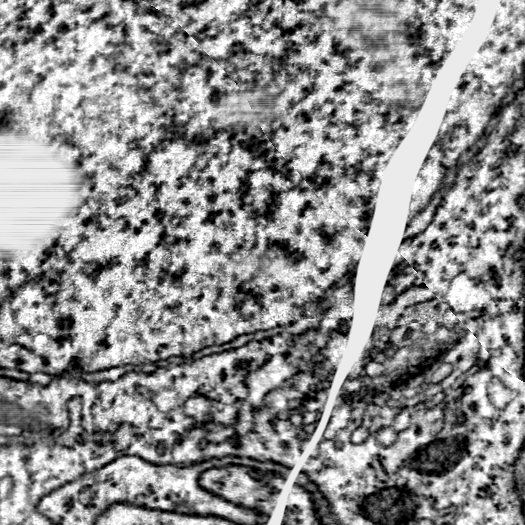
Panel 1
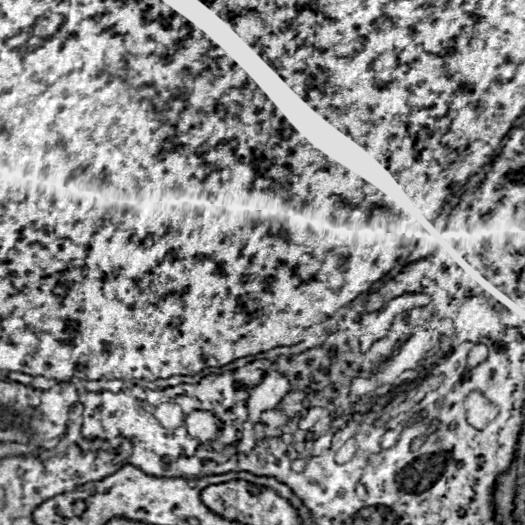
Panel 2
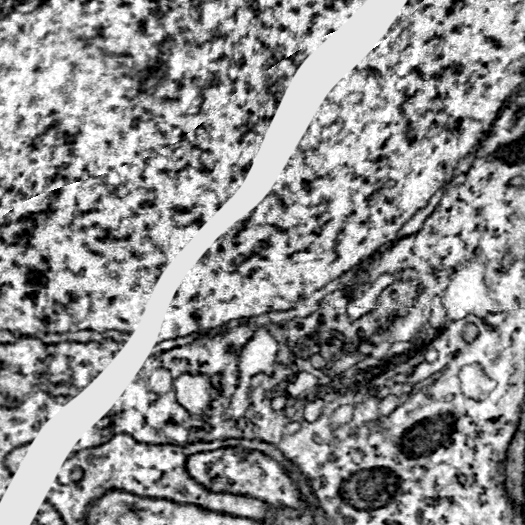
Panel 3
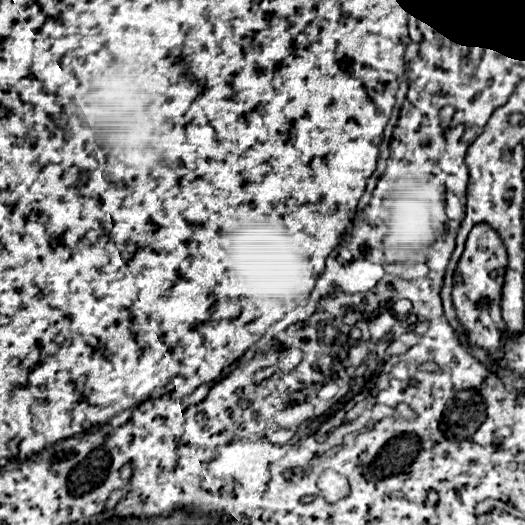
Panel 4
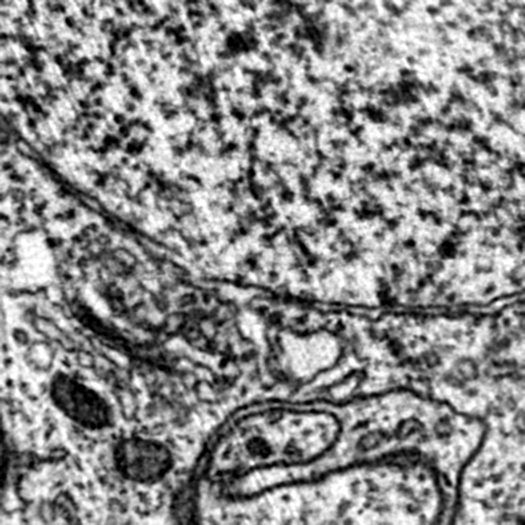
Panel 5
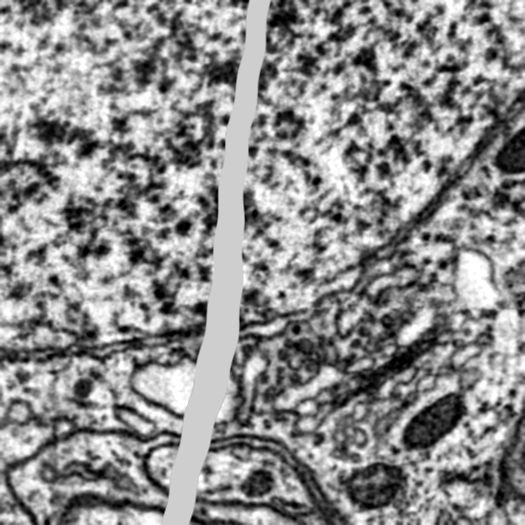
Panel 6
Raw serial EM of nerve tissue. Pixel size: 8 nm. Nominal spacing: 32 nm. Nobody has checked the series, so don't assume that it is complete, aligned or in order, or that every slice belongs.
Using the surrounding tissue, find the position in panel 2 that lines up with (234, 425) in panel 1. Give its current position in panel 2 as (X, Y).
(235, 442)

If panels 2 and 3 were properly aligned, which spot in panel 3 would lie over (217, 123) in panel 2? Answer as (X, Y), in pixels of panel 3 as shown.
(195, 95)

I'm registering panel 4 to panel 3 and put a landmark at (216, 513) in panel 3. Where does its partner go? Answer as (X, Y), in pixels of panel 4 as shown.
(524, 268)

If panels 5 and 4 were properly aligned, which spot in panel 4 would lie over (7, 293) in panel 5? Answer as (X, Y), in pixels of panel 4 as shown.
(263, 498)

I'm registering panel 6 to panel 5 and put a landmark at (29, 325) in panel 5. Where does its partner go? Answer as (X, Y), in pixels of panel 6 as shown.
(483, 347)

